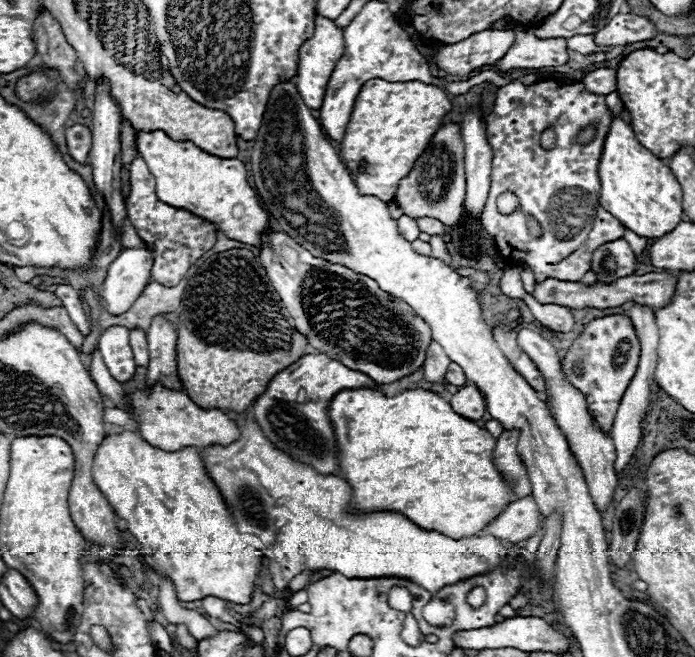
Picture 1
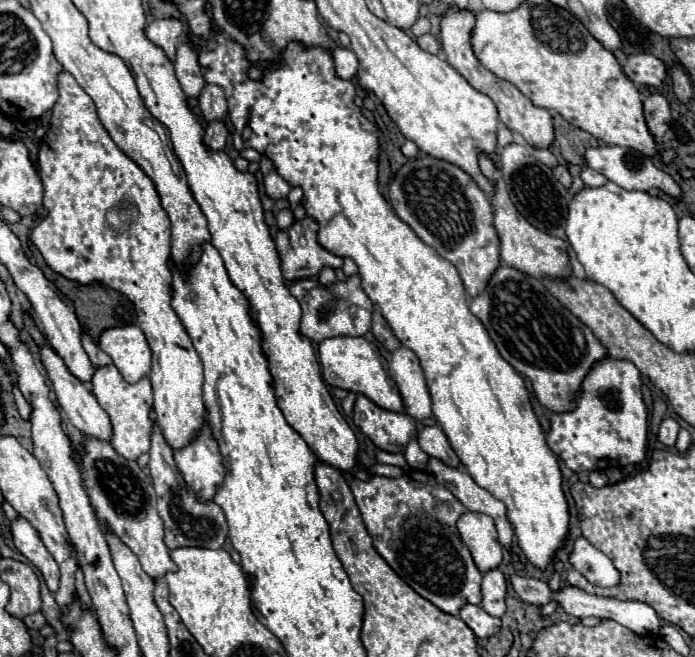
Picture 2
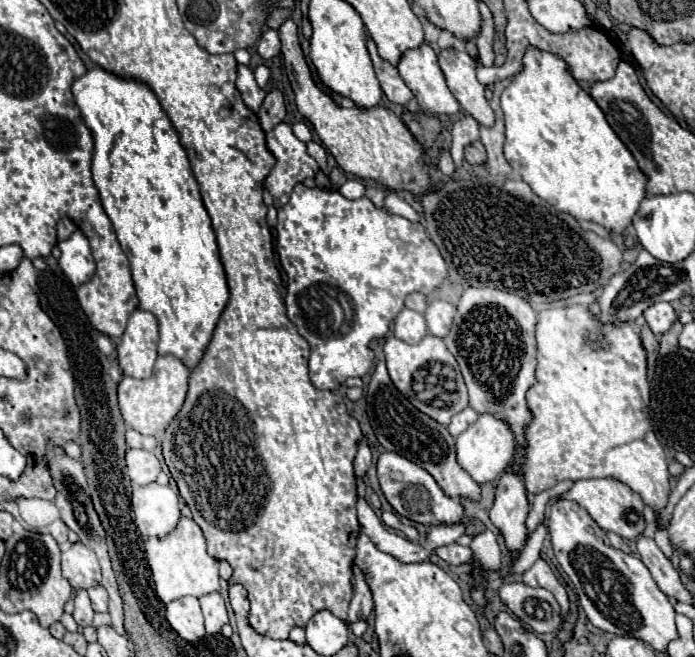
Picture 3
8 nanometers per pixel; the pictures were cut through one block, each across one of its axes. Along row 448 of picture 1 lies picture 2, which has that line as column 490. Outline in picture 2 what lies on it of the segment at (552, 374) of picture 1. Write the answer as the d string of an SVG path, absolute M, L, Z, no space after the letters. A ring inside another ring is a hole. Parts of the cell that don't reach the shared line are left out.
M494 568L482 576L482 608L490 616L502 616L506 610L506 578L504 574Z

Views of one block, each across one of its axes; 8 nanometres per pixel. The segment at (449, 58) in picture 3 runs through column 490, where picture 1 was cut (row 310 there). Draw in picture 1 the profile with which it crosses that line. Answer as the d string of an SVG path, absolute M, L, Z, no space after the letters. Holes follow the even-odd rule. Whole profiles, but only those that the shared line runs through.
M146 244L138 248L126 248L108 268L108 276L102 288L102 298L108 312L122 314L142 294L150 280L154 266L152 250Z

